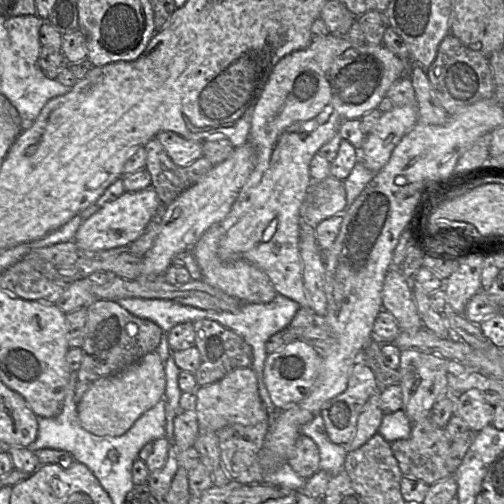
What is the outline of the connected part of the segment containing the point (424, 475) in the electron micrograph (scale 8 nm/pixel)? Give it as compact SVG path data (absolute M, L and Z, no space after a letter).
M423 419L412 424L409 438L393 441L391 449L403 476L420 479L432 485L450 476L447 468L449 445L450 441L444 430L437 427L430 419Z

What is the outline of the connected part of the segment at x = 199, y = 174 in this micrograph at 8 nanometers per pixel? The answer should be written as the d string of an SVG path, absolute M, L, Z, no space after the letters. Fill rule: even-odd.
M156 138L144 148L147 155L145 169L151 176L150 187L156 191L163 208L197 183L214 166L203 156L187 166L176 165Z

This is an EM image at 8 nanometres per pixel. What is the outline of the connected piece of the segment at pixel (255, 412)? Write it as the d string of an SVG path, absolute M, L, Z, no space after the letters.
M252 366L236 369L209 385L198 386L195 393L197 398L195 411L200 429L218 431L227 425L250 426L267 419L258 394L256 372Z

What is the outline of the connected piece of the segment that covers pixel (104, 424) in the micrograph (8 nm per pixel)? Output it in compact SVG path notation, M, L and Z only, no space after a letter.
M156 351L150 352L125 369L100 378L90 385L77 403L80 425L95 436L121 436L144 412L163 398L165 388L164 363Z

